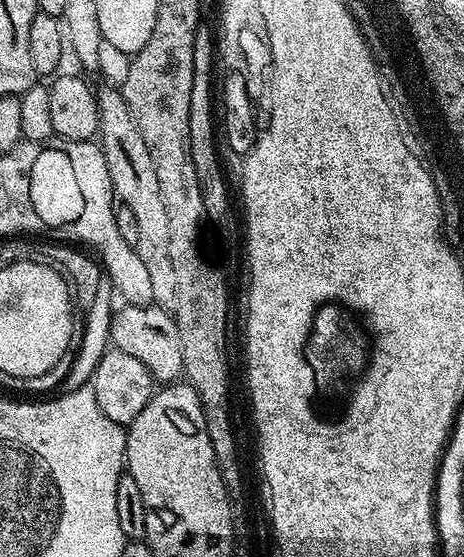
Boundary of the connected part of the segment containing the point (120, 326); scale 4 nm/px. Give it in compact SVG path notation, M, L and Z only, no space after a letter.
M118 306L110 321L109 338L116 350L143 361L143 365L147 365L147 369L158 384L169 385L182 378L185 366L183 365L183 345L179 341L179 329L176 328L174 316L164 311L162 307Z

